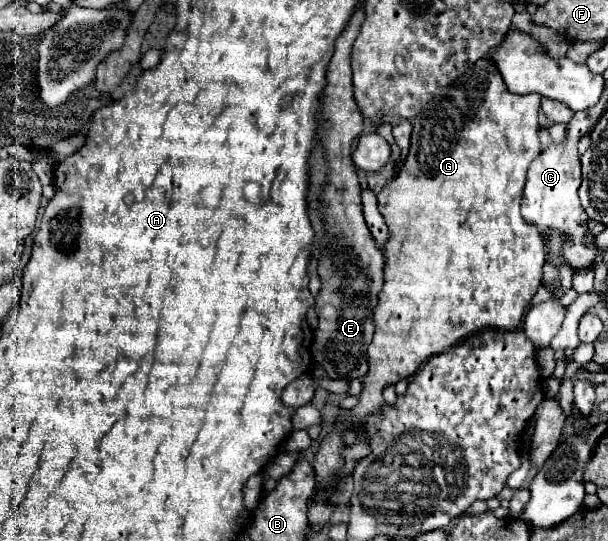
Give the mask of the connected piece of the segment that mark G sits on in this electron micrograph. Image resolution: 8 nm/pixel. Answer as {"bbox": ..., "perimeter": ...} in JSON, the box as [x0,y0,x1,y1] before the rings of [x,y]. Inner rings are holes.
{"bbox":[335,59,545,487],"perimeter":[[[479,59],[473,65],[473,75],[461,75],[451,87],[441,89],[441,93],[437,93],[437,97],[433,97],[433,101],[429,101],[429,105],[425,105],[425,109],[421,109],[421,113],[413,119],[413,135],[411,135],[409,157],[403,163],[403,167],[399,169],[397,177],[391,183],[387,183],[385,189],[377,195],[379,211],[381,211],[381,215],[385,219],[385,225],[389,227],[389,237],[387,237],[387,243],[383,247],[383,251],[385,251],[383,287],[379,291],[379,303],[377,303],[375,313],[373,313],[375,335],[373,335],[373,343],[367,349],[369,371],[367,371],[367,375],[363,379],[363,391],[359,395],[359,403],[357,403],[357,407],[351,409],[351,423],[353,423],[353,431],[357,433],[357,441],[353,445],[345,445],[345,449],[341,453],[343,459],[345,459],[345,465],[337,473],[335,487],[339,487],[347,477],[353,475],[353,469],[355,469],[357,461],[361,461],[363,457],[367,457],[371,453],[369,435],[367,435],[365,425],[367,425],[369,415],[381,413],[381,409],[385,405],[385,399],[383,399],[383,389],[385,387],[397,385],[401,379],[407,379],[429,357],[433,357],[437,353],[443,353],[451,345],[457,345],[465,337],[471,337],[475,331],[481,331],[481,329],[517,329],[519,327],[519,323],[521,323],[533,295],[537,293],[537,289],[541,285],[543,265],[545,265],[543,239],[537,233],[537,227],[525,225],[525,219],[521,217],[521,195],[523,195],[523,187],[525,187],[525,179],[527,179],[527,169],[529,169],[531,161],[541,153],[539,129],[537,129],[539,105],[541,105],[539,95],[533,95],[533,93],[531,95],[513,95],[513,93],[509,93],[505,83],[501,81],[501,75],[495,69],[493,61],[491,59]]]}

